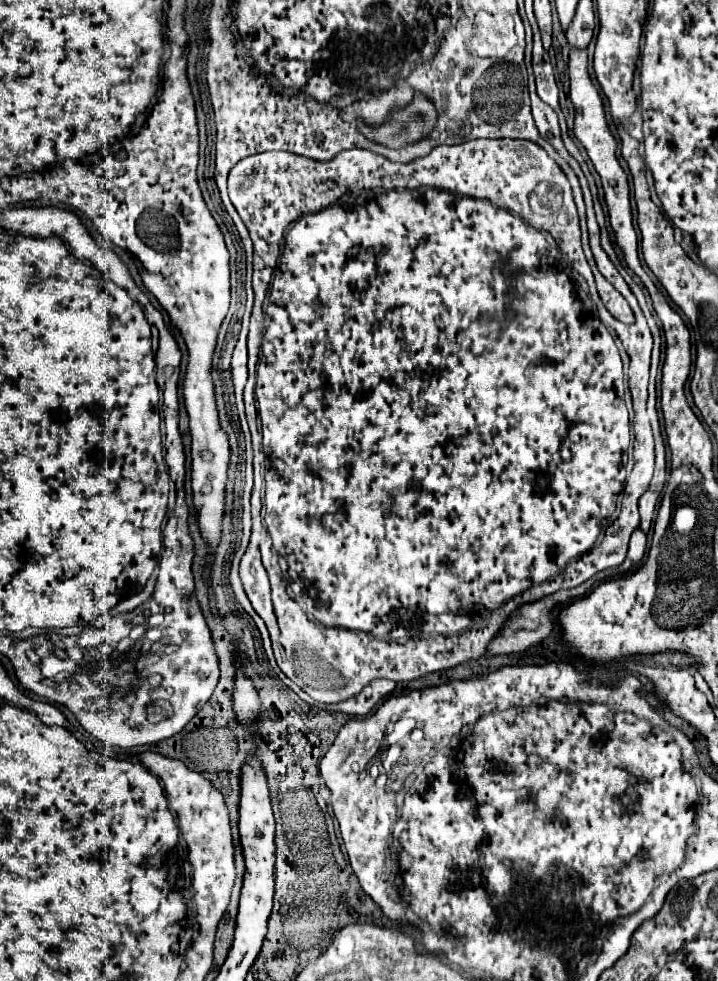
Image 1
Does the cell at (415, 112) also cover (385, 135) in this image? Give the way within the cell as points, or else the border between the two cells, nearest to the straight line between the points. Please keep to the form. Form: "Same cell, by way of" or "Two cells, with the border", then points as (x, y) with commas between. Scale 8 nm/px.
Same cell, by way of (400, 123)

